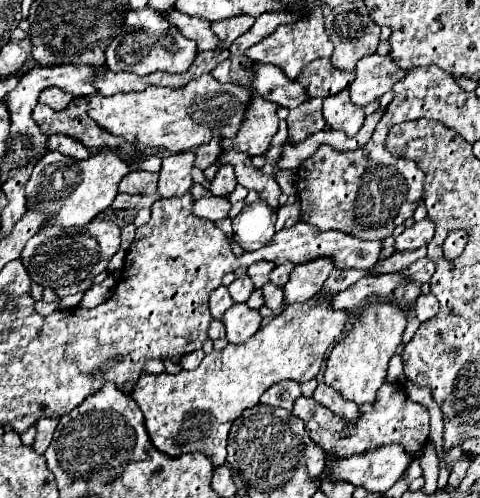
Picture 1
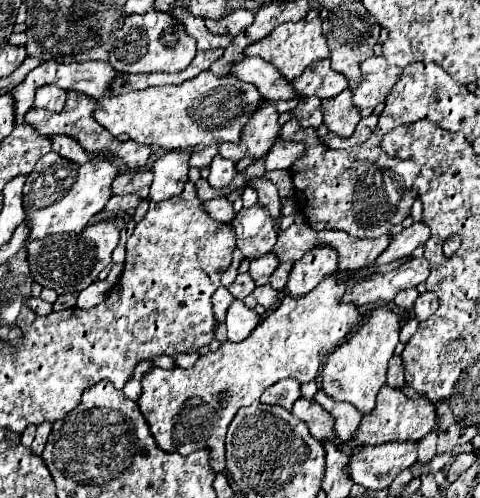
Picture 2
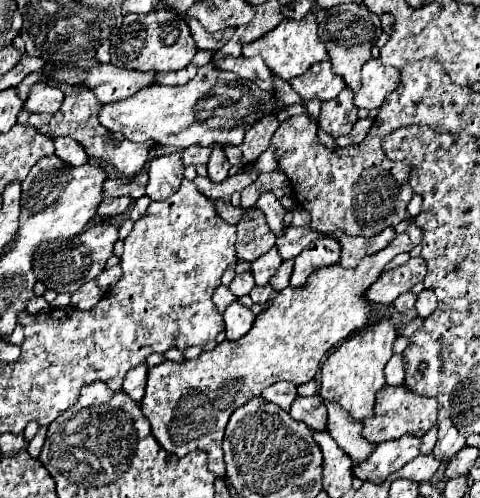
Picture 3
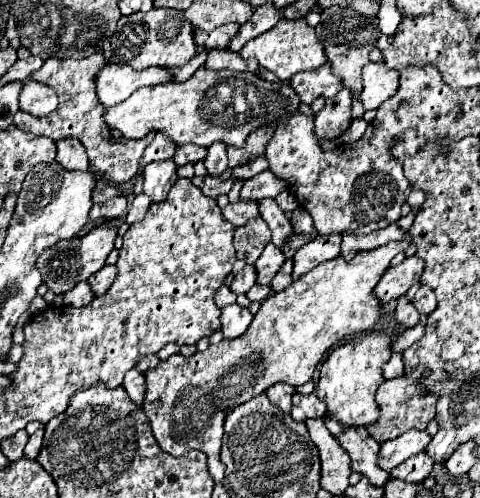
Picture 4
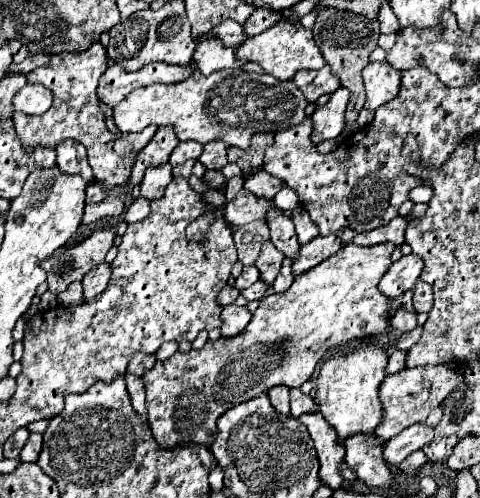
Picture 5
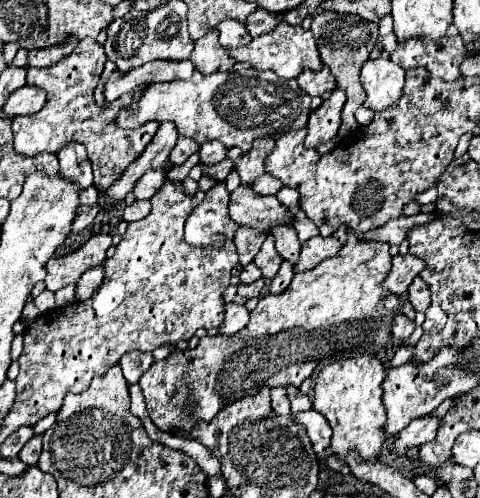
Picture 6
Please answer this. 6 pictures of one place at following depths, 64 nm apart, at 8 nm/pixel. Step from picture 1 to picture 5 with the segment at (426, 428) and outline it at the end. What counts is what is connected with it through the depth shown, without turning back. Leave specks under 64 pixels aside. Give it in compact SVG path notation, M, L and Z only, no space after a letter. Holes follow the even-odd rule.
M456 364L440 366L422 366L422 368L404 368L396 374L390 374L380 384L380 400L384 406L384 418L376 428L376 436L390 440L408 428L414 422L424 422L428 414L456 388L462 388L462 372ZM292 388L290 390L290 408L292 408L292 416L298 418L300 414L306 414L306 412L316 412L316 404L310 396L302 394L300 388Z

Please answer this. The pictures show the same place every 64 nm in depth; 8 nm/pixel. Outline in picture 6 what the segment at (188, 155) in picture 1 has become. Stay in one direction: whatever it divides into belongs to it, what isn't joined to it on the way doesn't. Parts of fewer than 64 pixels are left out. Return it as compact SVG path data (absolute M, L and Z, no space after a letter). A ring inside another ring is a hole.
M160 168L160 170L148 170L132 188L132 194L136 196L136 200L148 200L156 194L156 190L166 182L166 170Z

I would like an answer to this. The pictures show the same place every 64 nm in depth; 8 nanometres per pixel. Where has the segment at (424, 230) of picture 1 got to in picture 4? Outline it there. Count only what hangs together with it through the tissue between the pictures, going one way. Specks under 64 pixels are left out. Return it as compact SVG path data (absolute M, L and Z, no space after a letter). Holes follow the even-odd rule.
M406 234L404 240L388 242L384 248L356 252L352 260L344 260L342 256L326 260L294 280L286 290L270 294L244 336L236 340L224 338L192 356L174 354L158 362L156 368L146 372L146 400L142 406L158 446L172 456L182 456L188 450L202 450L208 456L210 476L214 482L222 482L226 468L218 452L226 414L262 394L272 384L306 384L312 380L328 348L346 336L350 338L352 334L372 330L382 310L382 302L376 300L374 288L388 270L390 260L408 246L410 236Z

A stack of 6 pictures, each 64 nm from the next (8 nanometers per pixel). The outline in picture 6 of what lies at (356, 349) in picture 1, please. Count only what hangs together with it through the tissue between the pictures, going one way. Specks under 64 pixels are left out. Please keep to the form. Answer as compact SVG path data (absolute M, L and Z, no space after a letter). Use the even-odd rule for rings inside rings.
M356 354L352 358L338 358L326 364L314 386L314 410L318 410L332 426L332 452L340 462L346 462L354 450L362 460L378 458L386 432L386 410L382 406L382 380L386 372L382 362L372 354Z

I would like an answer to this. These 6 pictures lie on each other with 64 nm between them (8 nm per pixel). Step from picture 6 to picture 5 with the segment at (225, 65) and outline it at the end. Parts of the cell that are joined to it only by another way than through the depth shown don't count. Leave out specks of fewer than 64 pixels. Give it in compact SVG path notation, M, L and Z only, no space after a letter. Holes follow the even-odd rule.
M204 38L198 42L196 52L192 56L196 68L204 74L212 74L222 68L236 68L238 60L234 58L232 48L224 48L216 38Z

